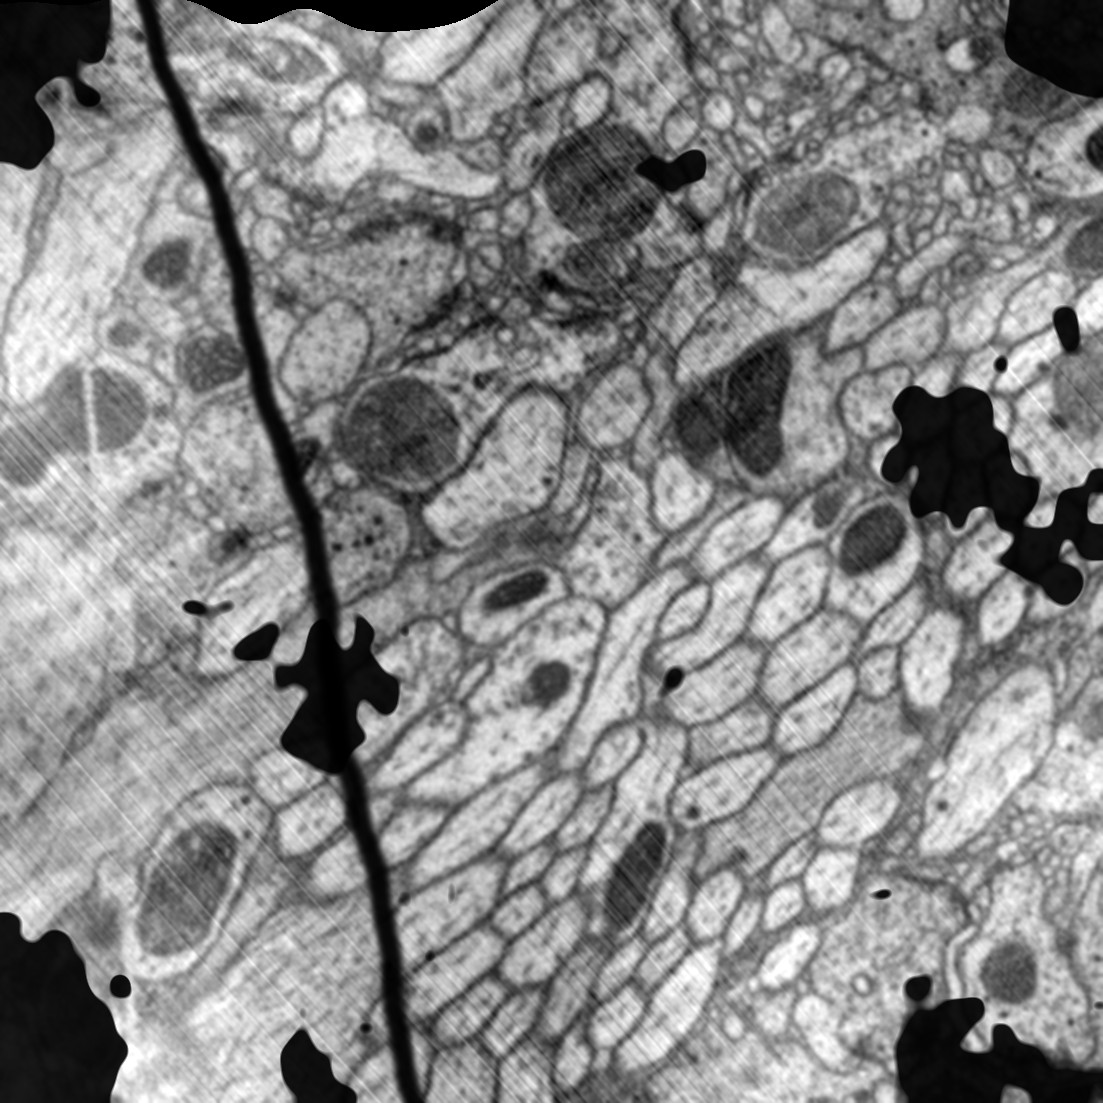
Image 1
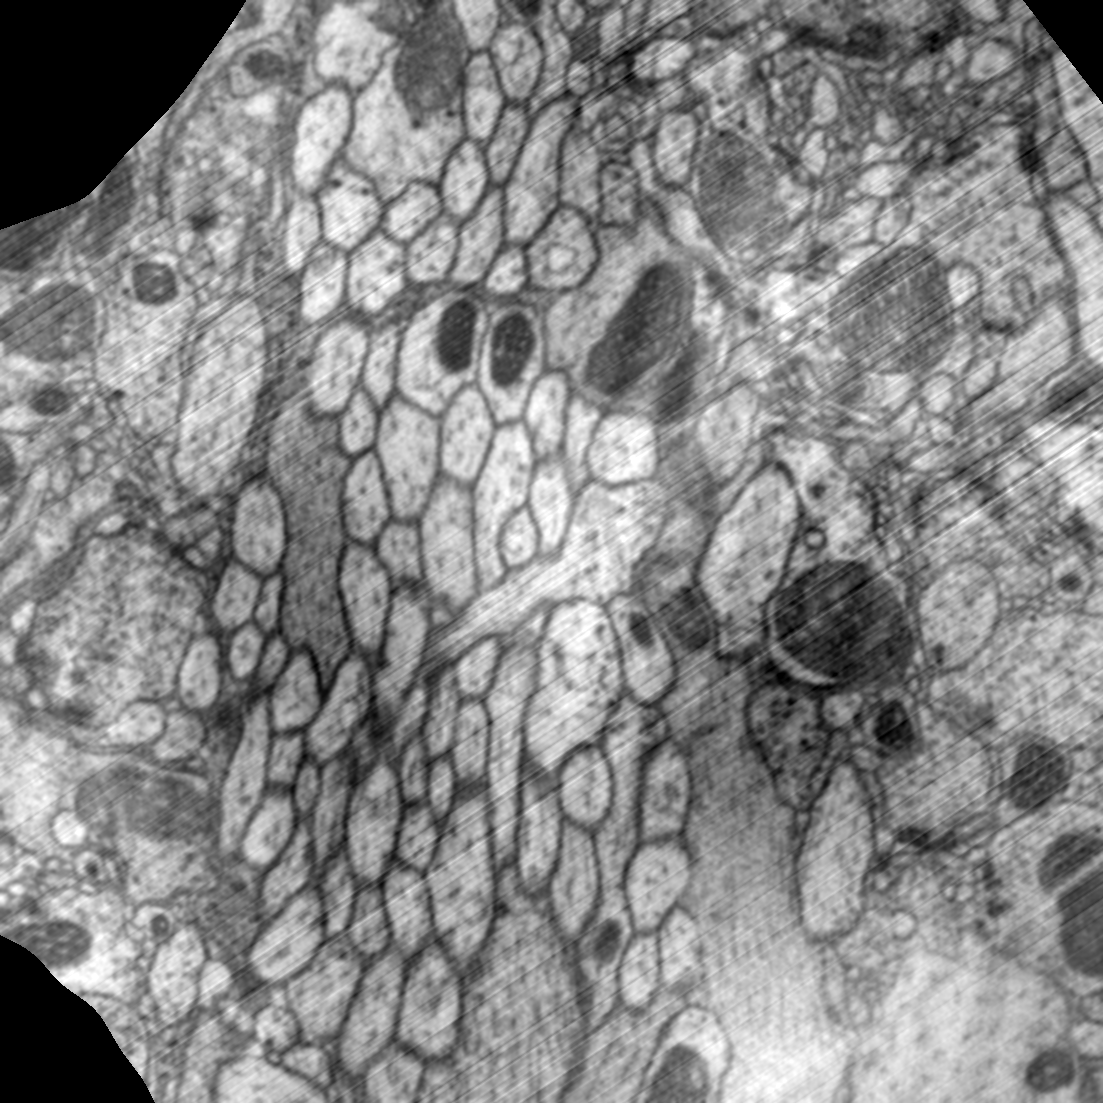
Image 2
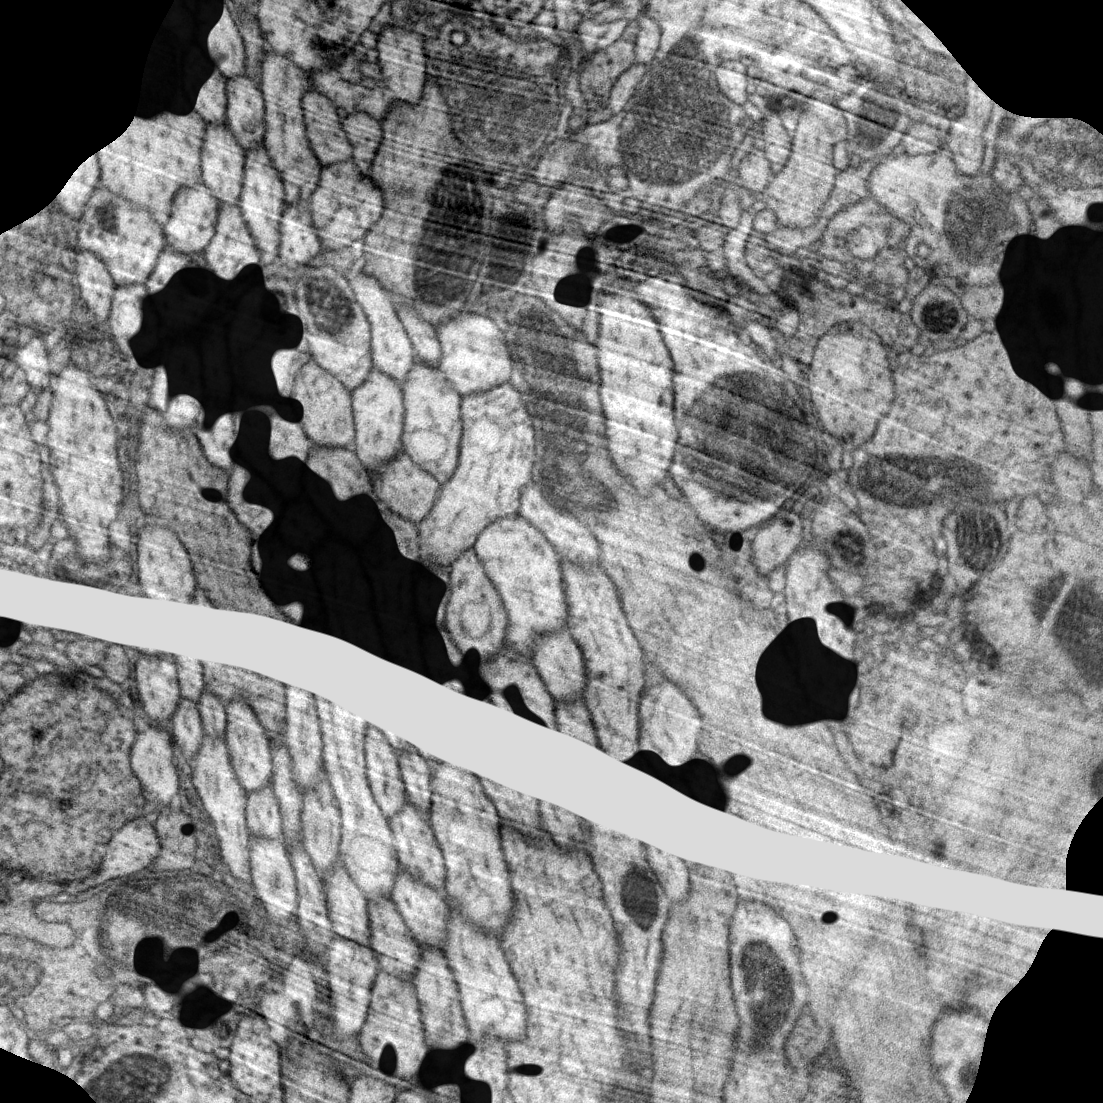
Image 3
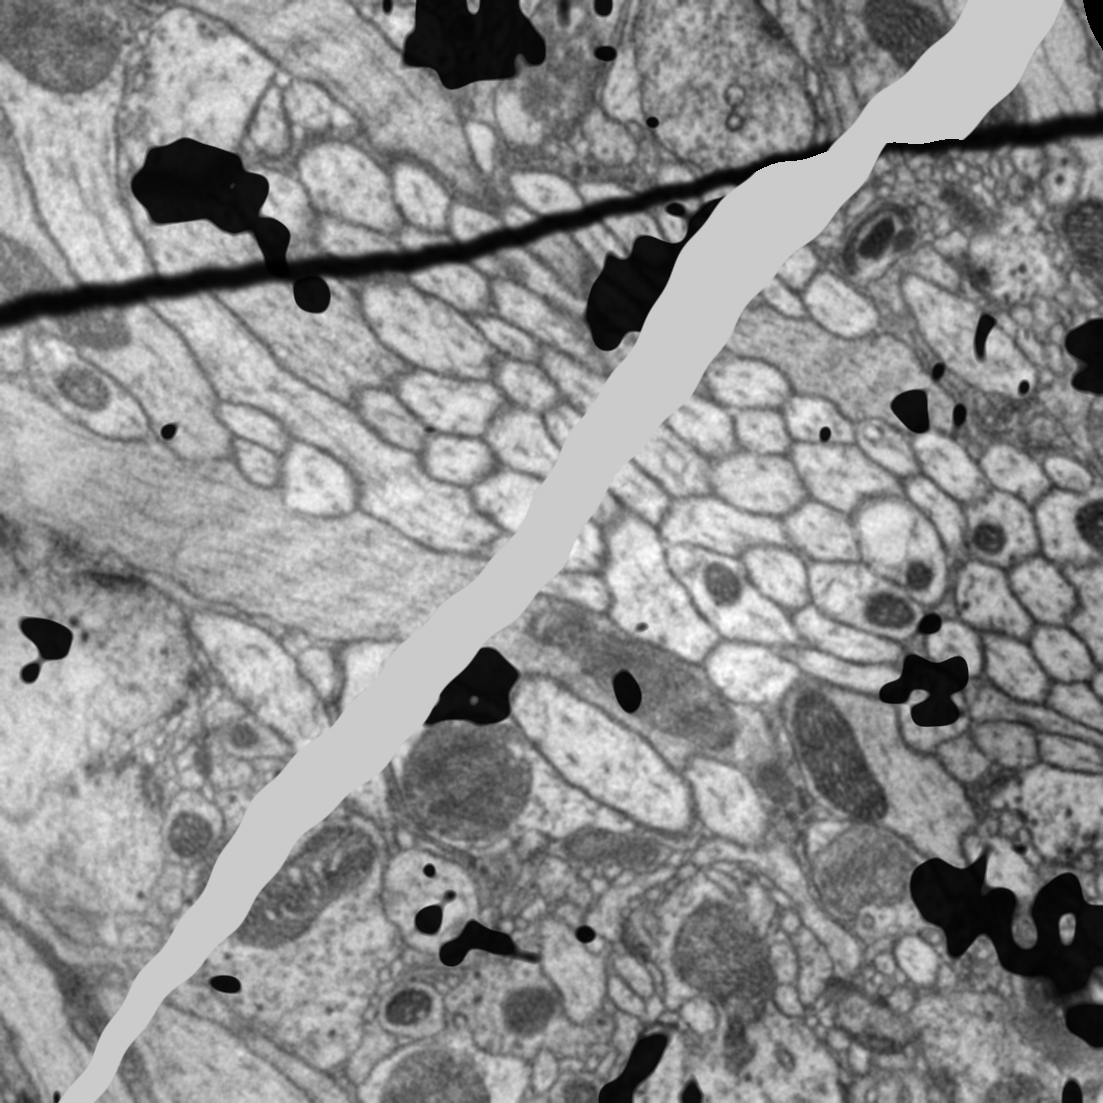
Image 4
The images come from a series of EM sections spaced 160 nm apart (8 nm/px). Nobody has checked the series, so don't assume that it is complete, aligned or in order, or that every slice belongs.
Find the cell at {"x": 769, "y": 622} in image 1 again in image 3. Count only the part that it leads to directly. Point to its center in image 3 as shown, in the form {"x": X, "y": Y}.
{"x": 322, "y": 404}

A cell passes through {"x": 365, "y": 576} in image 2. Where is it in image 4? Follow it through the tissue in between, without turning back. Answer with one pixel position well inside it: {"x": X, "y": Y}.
{"x": 743, "y": 382}

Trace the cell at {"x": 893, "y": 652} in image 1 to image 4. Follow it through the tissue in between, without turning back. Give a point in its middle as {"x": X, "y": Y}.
{"x": 892, "y": 450}

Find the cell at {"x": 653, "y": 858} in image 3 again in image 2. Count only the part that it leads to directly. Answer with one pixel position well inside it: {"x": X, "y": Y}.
{"x": 638, "y": 984}

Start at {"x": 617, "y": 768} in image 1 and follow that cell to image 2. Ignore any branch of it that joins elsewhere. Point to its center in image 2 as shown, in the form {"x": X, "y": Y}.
{"x": 474, "y": 670}

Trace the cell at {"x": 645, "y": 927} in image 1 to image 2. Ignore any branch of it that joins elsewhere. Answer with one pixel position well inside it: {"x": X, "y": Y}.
{"x": 346, "y": 704}

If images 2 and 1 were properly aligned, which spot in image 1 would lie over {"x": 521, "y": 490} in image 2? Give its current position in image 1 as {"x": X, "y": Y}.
{"x": 725, "y": 575}

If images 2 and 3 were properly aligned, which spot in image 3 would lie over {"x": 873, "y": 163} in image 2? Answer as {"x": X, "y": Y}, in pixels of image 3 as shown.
{"x": 597, "y": 3}

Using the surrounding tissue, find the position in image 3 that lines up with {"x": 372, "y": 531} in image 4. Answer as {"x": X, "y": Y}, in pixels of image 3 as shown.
{"x": 652, "y": 631}

